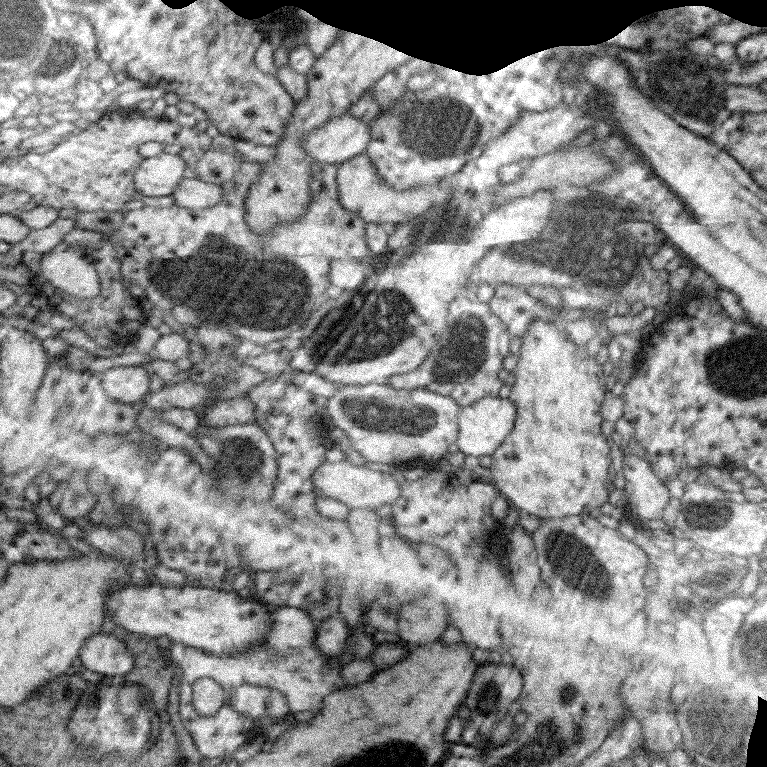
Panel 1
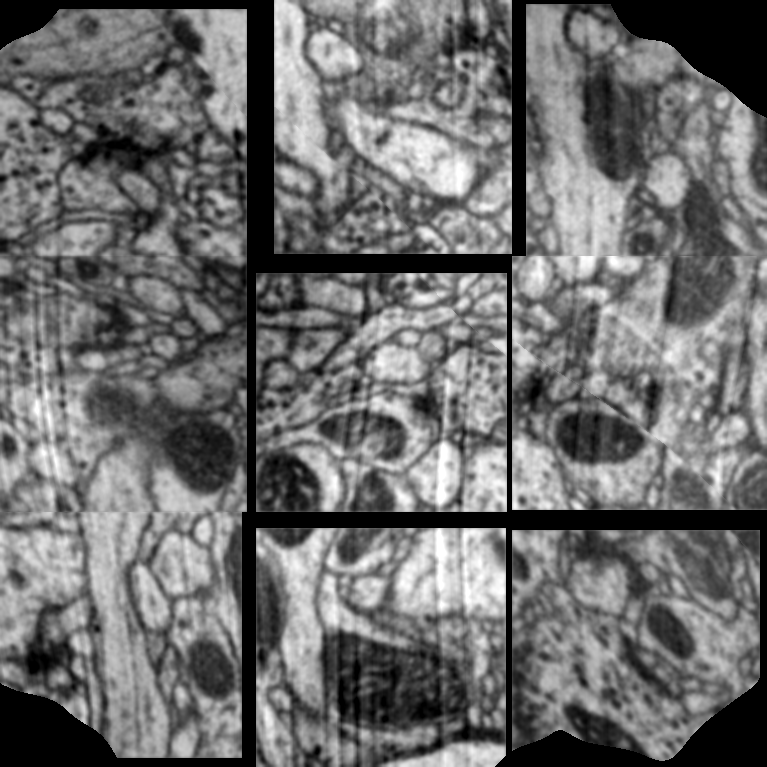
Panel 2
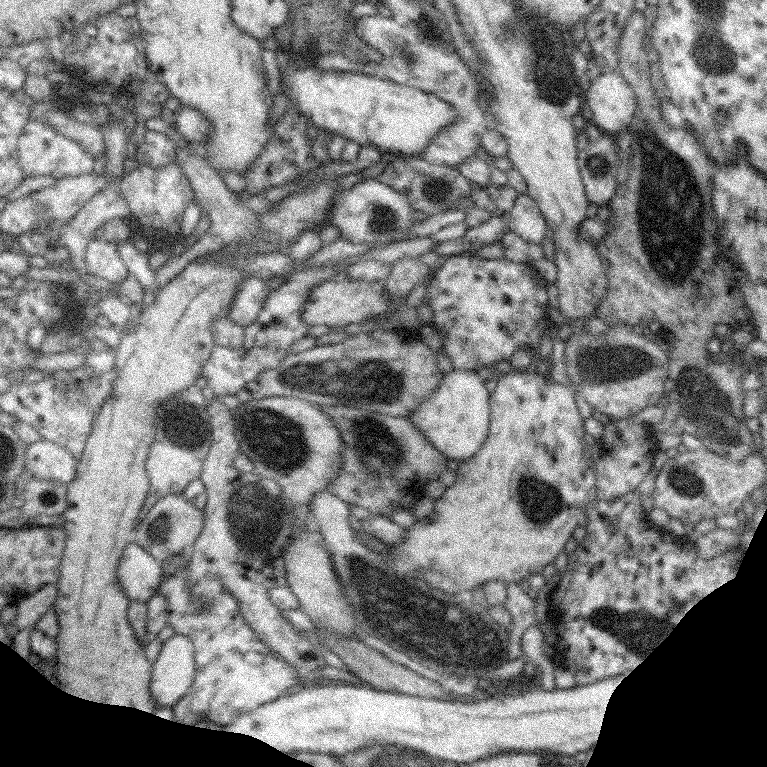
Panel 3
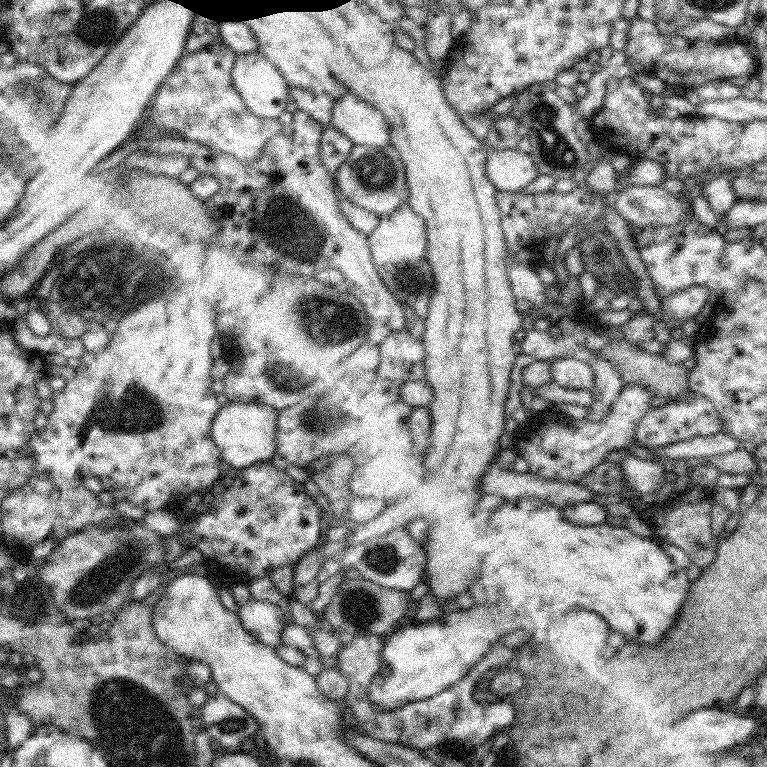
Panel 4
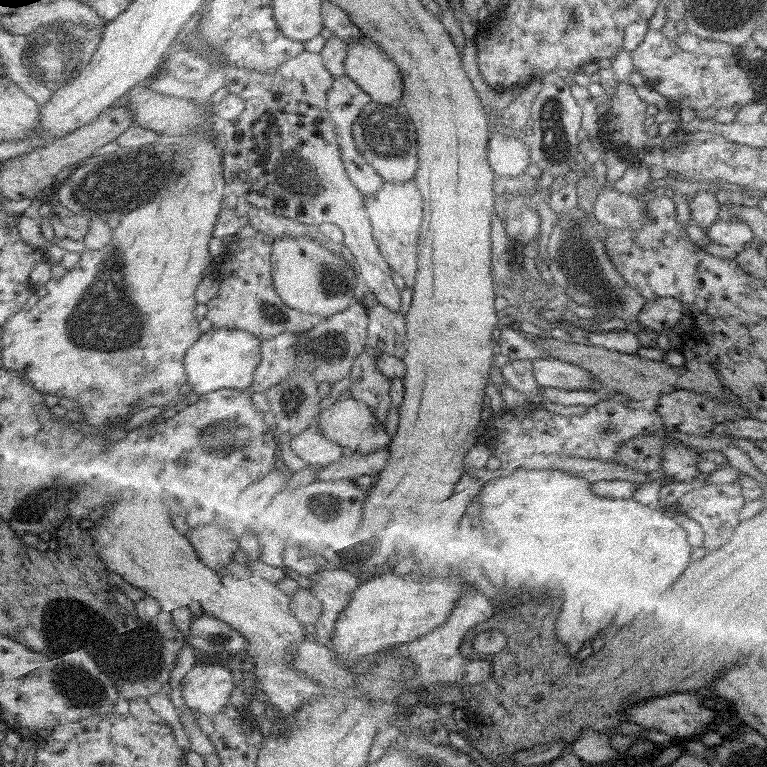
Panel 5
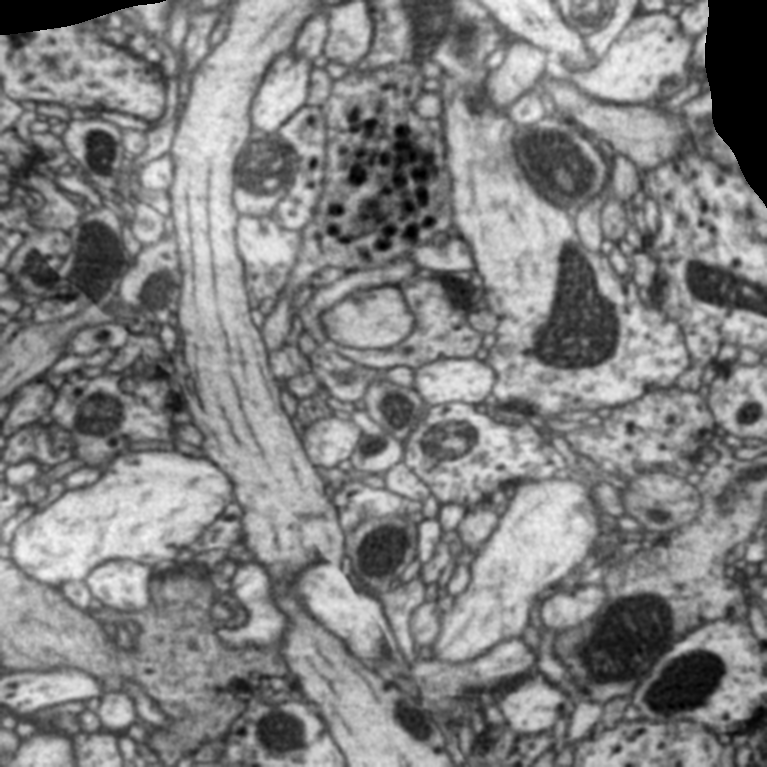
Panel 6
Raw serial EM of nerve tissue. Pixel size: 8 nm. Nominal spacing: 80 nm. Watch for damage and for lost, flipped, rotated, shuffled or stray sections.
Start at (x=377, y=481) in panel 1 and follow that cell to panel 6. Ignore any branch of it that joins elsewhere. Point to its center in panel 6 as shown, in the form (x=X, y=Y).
(x=327, y=443)

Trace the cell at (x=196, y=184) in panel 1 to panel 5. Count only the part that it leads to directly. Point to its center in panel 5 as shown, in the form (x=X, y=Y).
(x=507, y=157)

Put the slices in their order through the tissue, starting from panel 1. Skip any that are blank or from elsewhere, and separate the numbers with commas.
1, 2, 3, 4, 5, 6

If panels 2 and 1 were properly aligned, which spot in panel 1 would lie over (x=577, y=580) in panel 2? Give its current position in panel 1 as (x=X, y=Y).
(x=629, y=475)

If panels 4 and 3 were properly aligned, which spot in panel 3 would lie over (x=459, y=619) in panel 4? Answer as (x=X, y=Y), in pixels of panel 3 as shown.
(x=350, y=128)

